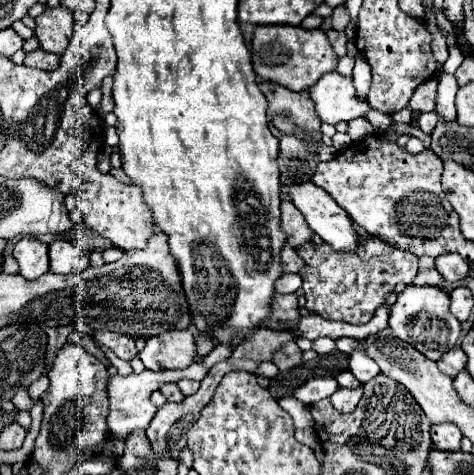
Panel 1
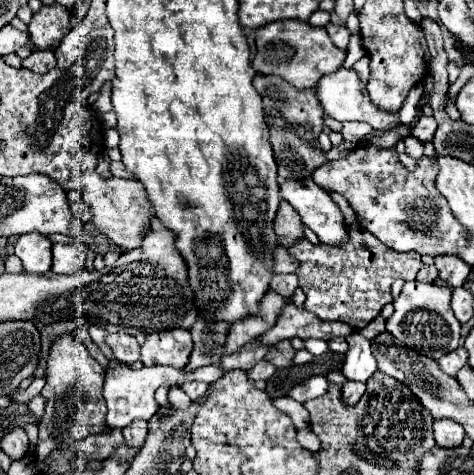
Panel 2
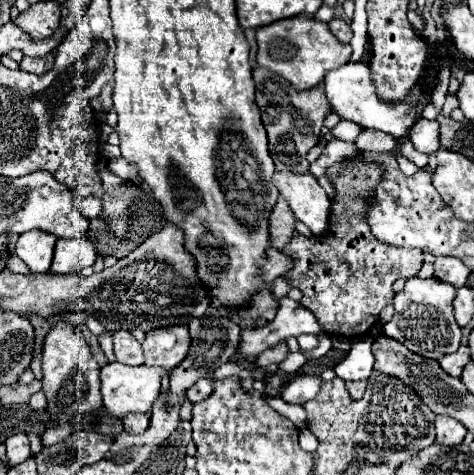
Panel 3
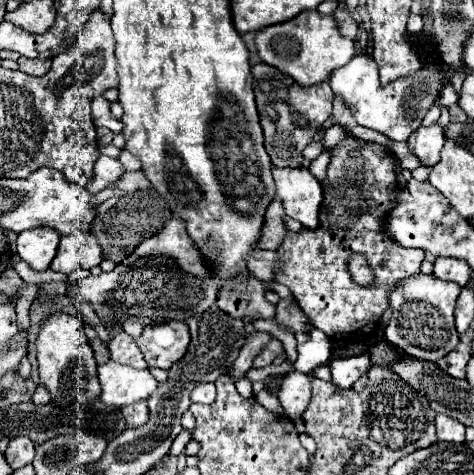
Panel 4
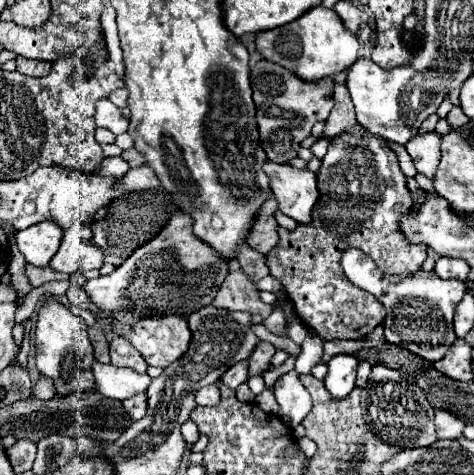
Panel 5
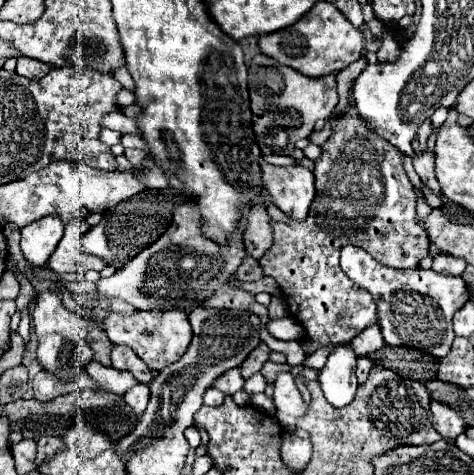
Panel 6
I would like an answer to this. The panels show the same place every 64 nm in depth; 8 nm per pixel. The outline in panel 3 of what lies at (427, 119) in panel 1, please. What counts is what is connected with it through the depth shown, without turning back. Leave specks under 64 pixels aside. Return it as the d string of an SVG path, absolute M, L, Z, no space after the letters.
M420 118L408 138L414 142L414 146L424 152L424 154L430 154L430 152L436 152L440 146L438 146L438 124L436 120L426 120L426 118Z

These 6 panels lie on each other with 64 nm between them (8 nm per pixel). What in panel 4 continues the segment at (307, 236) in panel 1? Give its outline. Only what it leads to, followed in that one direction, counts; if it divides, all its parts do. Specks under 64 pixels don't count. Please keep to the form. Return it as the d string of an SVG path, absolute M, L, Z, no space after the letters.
M276 198L272 200L272 204L268 206L268 212L266 212L266 224L264 224L264 236L260 238L260 248L264 250L278 250L280 244L284 242L284 236L288 232L286 224L284 224L284 206L282 206L282 200Z

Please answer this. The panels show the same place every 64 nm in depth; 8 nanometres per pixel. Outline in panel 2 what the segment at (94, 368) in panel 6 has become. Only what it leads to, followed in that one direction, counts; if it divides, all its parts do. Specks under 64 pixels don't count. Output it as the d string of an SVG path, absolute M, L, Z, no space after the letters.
M116 366L116 368L108 368L106 370L106 380L104 380L104 400L108 406L108 426L112 430L124 430L126 426L130 426L136 420L144 420L148 422L156 410L158 404L154 400L154 392L160 386L170 386L170 384L184 384L184 380L200 380L206 384L216 382L220 376L224 374L224 370L220 366L202 366L196 370L178 370L178 368L170 368L170 366L158 366L158 368L140 368L140 370L132 370L132 368L124 368L124 366Z

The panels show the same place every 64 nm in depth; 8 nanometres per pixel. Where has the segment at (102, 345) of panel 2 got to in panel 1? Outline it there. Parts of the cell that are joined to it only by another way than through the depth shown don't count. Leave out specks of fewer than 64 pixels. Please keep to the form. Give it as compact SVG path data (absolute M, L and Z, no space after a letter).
M98 344L98 347L106 354L112 366L117 369L117 373L122 376L127 376L132 373L132 368L128 361L118 358L109 348Z

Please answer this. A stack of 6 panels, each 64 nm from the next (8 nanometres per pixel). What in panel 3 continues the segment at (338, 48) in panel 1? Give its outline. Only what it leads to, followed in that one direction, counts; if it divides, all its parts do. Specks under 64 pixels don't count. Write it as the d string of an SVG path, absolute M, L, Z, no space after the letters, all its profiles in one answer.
M332 18L328 22L330 26L330 32L342 42L342 44L348 44L350 38L352 38L352 30L350 30L350 24L346 20L340 20L340 18Z

